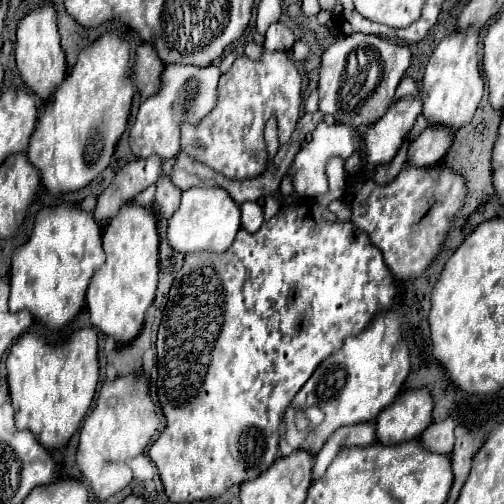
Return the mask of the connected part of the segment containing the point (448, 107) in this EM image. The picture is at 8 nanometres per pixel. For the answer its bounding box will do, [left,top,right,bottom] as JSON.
[422,28,484,132]

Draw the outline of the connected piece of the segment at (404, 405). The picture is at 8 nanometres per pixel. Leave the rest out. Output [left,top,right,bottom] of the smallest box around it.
[376,388,434,444]

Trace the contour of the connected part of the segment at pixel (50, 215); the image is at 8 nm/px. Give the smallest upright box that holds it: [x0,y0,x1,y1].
[10,204,104,330]

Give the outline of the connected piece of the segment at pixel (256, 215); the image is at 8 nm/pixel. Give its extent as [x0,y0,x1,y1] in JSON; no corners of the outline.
[240,202,264,232]

